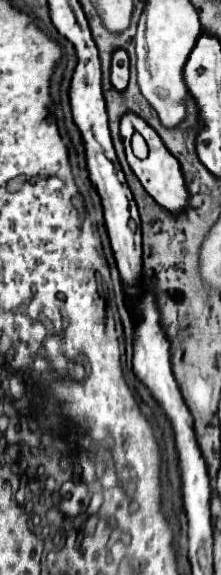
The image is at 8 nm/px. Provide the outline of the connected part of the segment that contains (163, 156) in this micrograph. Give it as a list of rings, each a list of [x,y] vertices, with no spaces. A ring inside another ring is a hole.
[[[126,112],[120,120],[120,136],[124,140],[124,148],[126,148],[126,158],[128,158],[128,164],[130,168],[134,170],[134,174],[138,176],[138,180],[142,182],[142,186],[146,188],[146,192],[160,204],[164,206],[166,210],[170,212],[180,212],[184,210],[186,202],[188,202],[188,192],[186,192],[186,184],[184,184],[184,178],[182,178],[182,172],[178,172],[178,160],[168,152],[168,148],[164,146],[164,142],[160,140],[160,136],[156,134],[156,130],[146,124],[146,120],[142,120],[140,116],[136,116],[136,112]],[[134,132],[140,132],[150,148],[150,154],[148,158],[140,160],[134,156],[132,152],[132,146],[130,146],[130,140],[132,140],[132,134]]]

